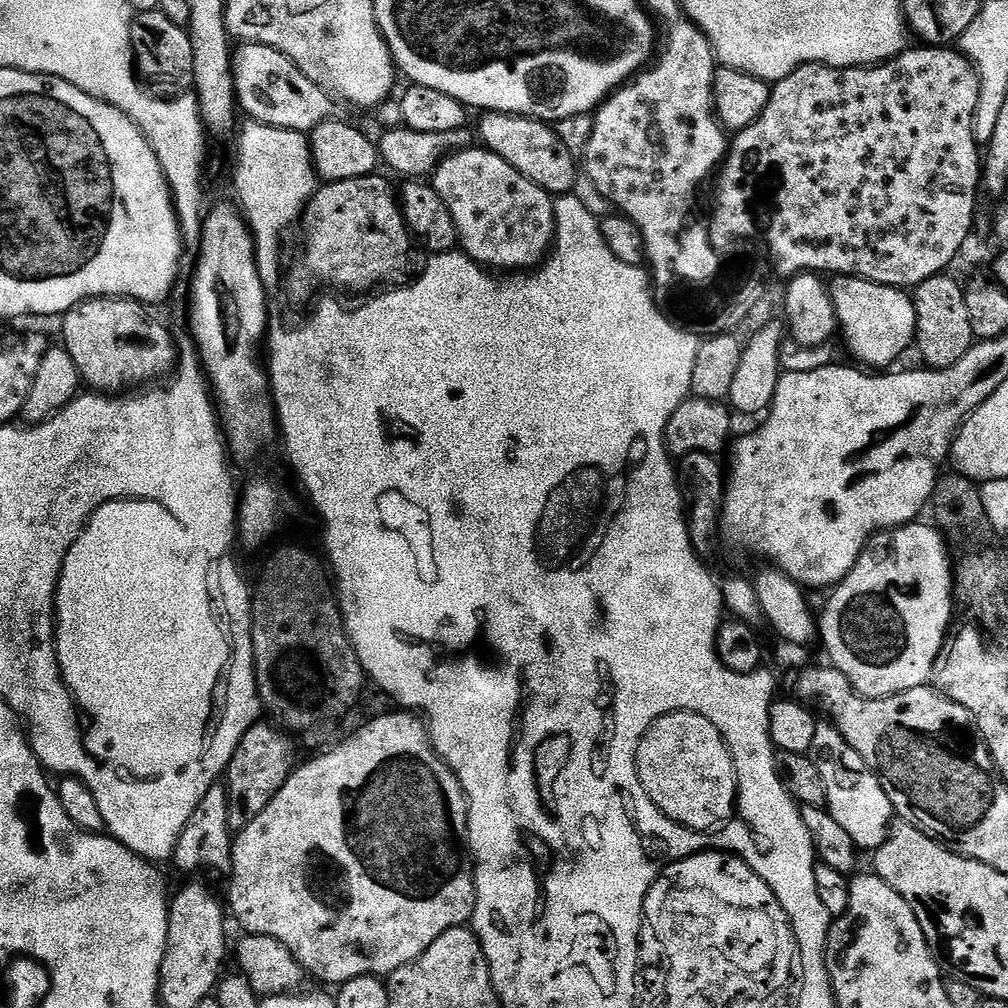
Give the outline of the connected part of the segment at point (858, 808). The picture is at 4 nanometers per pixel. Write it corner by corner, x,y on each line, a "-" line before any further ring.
830,722
817,723
810,755
812,761
818,766
818,774
822,774
822,782
826,782
826,794
828,795
826,811
834,818
834,822
838,822
838,826
842,826
842,830
846,830
846,834
850,834
857,849
875,850
880,848
894,824
892,803
886,790
882,790
880,779
868,769
866,762
862,762
858,750
854,750
854,746
850,746
846,742
846,738
842,738
842,734

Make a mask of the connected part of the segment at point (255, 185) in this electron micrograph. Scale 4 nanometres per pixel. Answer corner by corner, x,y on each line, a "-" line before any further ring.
248,122
239,129
238,137
240,141
236,144
236,173
232,176
232,188
236,191
236,197
234,197
235,203
238,205
244,221
247,222
248,228
252,231
252,237
256,239
256,262
258,264
258,270
260,271
260,277
264,283
265,288
272,290
275,289
276,283
281,283
282,272
280,276
280,247
284,244
284,235
291,230
292,227
301,223
304,215
304,208
310,202
310,198
315,194
318,187
318,177
312,166
312,149
310,147
310,140
303,132
292,132
288,128
275,128
274,126
266,126
265,124
257,124
255,122

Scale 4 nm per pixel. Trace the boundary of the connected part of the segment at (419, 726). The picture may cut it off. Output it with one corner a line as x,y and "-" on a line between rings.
407,710
392,711
396,712
362,725
349,740
342,741
337,748
332,748
305,764
303,761
280,787
278,794
274,794
270,806
266,806
266,810
262,810
262,814
258,814
258,818
254,818
250,826
235,833
232,841
232,885
228,888
228,896
226,895
231,915
232,912
236,915
236,920
244,927
245,933
269,936
282,942
309,977
317,976
333,986
363,976
391,976
393,972
415,962
435,940
446,934
446,930
465,927
476,909
476,873
468,846
468,799
464,797
464,787
448,763
437,756
425,721

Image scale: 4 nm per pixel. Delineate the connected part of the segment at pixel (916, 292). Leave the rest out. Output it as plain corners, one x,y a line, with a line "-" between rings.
952,274
926,278
926,282
917,284
910,292
916,315
914,348
920,351
921,358
928,363
925,365
932,370
954,366
954,362
959,362
974,343
970,310
966,310
965,285
948,275

